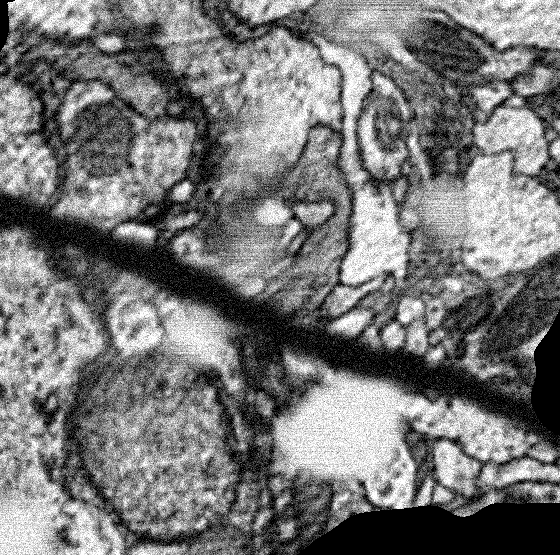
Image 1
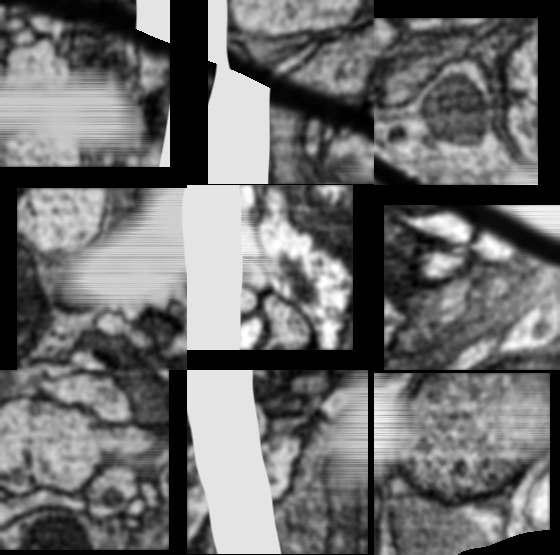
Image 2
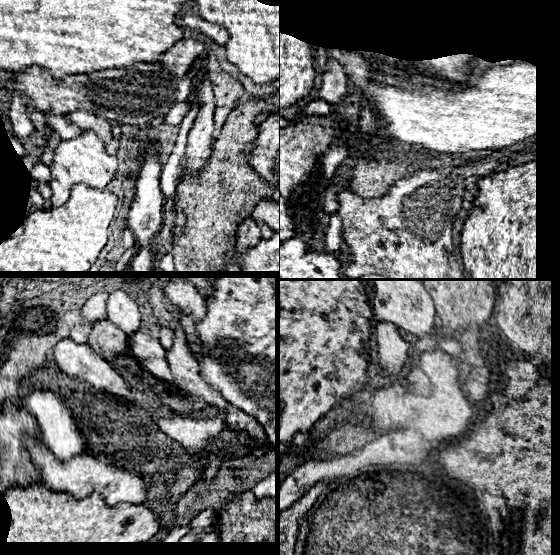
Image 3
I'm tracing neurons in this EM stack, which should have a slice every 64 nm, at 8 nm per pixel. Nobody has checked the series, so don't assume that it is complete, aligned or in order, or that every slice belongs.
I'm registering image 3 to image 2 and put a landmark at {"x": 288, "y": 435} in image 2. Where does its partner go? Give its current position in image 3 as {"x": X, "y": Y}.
{"x": 224, "y": 517}

